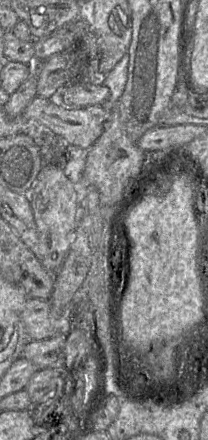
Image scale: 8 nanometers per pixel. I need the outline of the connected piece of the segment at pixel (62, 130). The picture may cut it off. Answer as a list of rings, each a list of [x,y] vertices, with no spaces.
[[[36,96],[21,115],[40,122],[69,144],[90,149],[103,132],[107,114],[102,105],[66,108]]]

